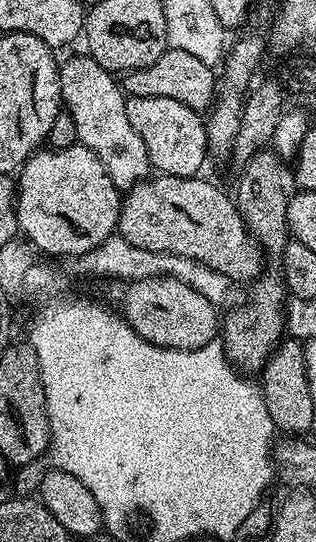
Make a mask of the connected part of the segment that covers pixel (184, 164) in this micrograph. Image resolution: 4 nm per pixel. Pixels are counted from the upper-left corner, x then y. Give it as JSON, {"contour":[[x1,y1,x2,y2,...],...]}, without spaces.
{"contour":[[131,97,126,102,126,117,130,117,130,125,134,125,138,137,142,137,149,164,157,172,185,177,201,174,204,155,209,154,206,123,201,112,170,97]]}

